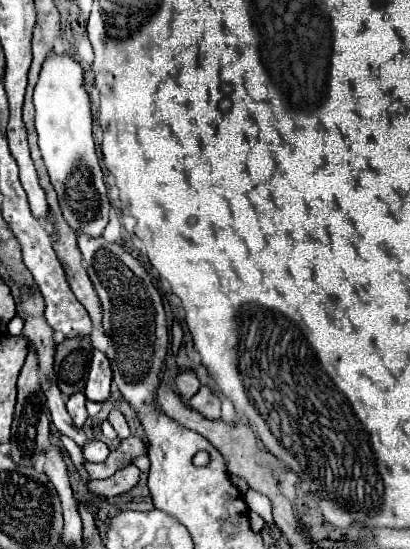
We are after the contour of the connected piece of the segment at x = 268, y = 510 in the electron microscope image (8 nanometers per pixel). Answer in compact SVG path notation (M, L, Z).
M249 489L243 496L249 511L258 513L266 524L273 523L272 505L269 499L255 490Z

